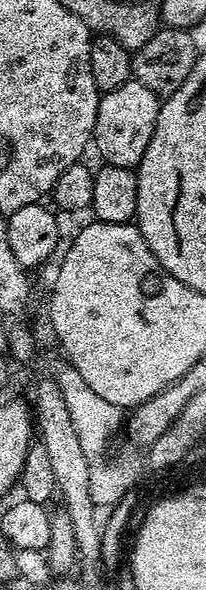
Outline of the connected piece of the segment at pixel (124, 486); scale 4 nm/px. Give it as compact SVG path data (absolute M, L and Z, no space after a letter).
M62 365L61 368L55 372L55 378L59 389L62 390L63 399L66 402L67 410L71 415L72 424L75 425L77 436L79 436L80 446L83 448L84 456L90 465L90 491L91 501L97 509L112 509L117 506L117 502L127 494L130 494L133 479L129 476L129 471L125 467L120 467L117 463L112 463L111 460L105 456L105 450L109 447L109 442L117 435L117 430L122 430L123 427L123 411L122 408L111 405L111 401L103 401L103 397L99 397L99 393L95 393L95 389L91 389L87 385L87 381L83 381L83 377L79 377L79 373L73 367Z

